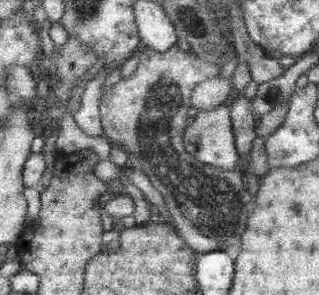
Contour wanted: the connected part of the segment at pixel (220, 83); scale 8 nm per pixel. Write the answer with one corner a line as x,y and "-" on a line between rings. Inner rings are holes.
213,77
202,83
195,85
191,90
190,101
191,106
197,111
210,111
219,105
223,105
233,96
232,77

